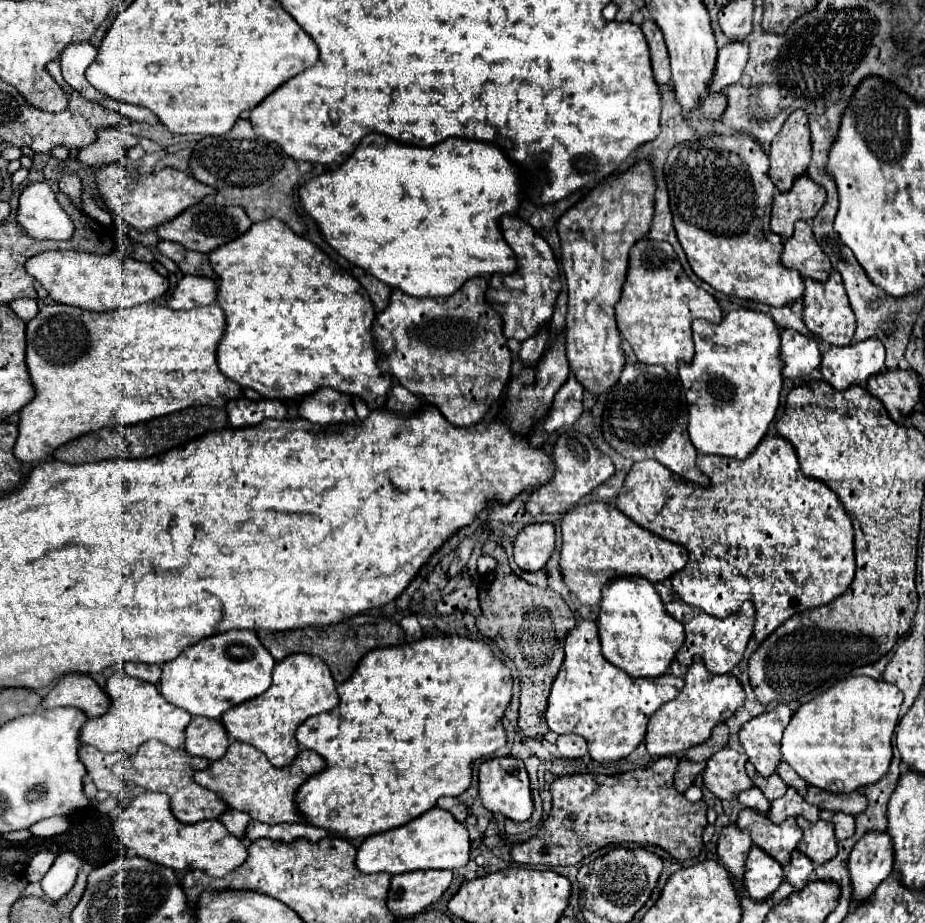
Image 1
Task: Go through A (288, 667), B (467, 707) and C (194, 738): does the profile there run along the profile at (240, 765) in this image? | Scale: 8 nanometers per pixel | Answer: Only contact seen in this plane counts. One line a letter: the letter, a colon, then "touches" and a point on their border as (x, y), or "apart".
A: touches (267, 756)
B: touches (308, 778)
C: touches (224, 754)

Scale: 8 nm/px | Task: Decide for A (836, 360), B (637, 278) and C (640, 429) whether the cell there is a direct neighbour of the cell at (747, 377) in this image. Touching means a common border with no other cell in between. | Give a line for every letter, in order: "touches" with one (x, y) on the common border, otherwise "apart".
A: apart
B: touches (693, 341)
C: touches (687, 414)

